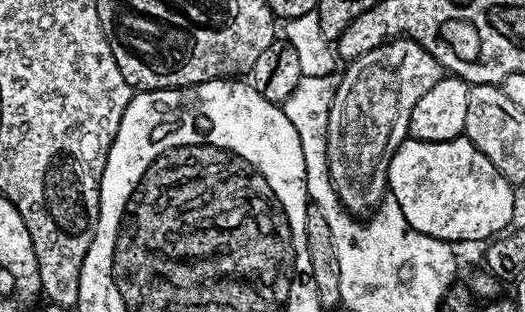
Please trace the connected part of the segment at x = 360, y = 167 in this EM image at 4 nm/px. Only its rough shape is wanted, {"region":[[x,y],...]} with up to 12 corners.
{"region":[[412,38],[346,63],[327,175],[343,209],[388,193],[411,113],[445,76]]}

